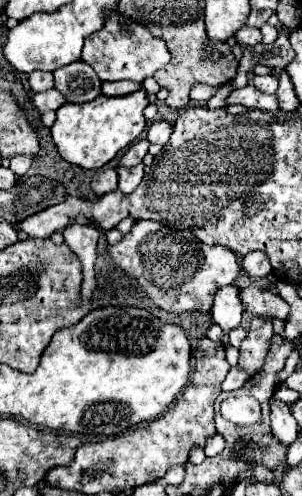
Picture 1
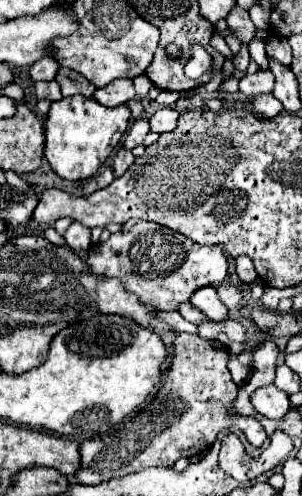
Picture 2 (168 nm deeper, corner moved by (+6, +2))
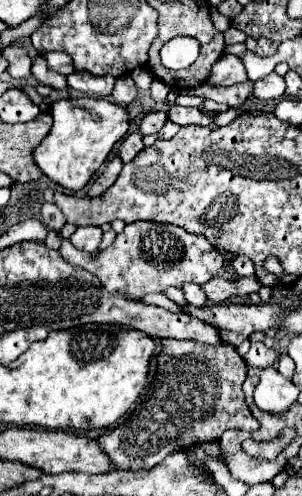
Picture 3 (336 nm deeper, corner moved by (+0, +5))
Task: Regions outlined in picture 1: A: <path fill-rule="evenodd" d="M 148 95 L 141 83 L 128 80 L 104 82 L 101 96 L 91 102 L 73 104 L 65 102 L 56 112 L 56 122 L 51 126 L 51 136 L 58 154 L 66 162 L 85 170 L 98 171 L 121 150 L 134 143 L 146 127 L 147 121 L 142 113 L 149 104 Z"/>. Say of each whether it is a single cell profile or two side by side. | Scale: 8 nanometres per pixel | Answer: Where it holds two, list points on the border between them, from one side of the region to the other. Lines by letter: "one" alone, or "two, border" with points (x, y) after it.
A: two, border (141, 89), (122, 96), (101, 95)

